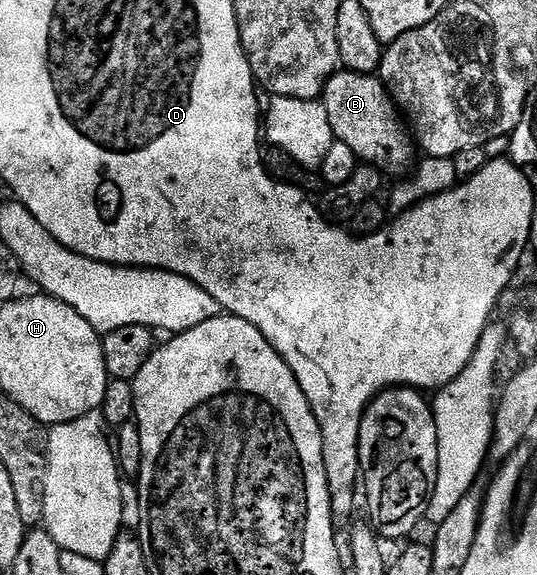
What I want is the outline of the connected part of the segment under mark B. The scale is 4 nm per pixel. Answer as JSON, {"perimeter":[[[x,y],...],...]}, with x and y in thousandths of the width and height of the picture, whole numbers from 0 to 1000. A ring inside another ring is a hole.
{"perimeter":[[[633,120],[601,150],[598,177],[626,243],[650,252],[650,259],[657,259],[661,271],[678,285],[702,292],[715,306],[743,308],[775,282],[775,250],[728,167],[721,163],[711,137]]]}

